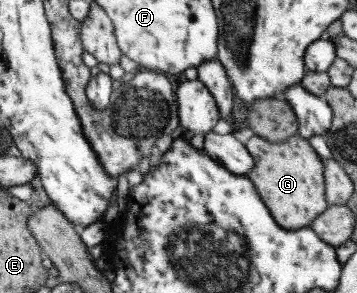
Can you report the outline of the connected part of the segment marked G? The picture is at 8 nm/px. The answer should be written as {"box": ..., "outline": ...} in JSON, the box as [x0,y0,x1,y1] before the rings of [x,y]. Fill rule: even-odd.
{"box":[244,134,328,230],"outline":[[[297,134],[275,143],[254,135],[245,141],[244,146],[252,159],[251,171],[245,176],[251,179],[259,199],[263,199],[275,223],[285,230],[308,227],[315,216],[328,206],[321,158],[309,146],[309,142]]]}

